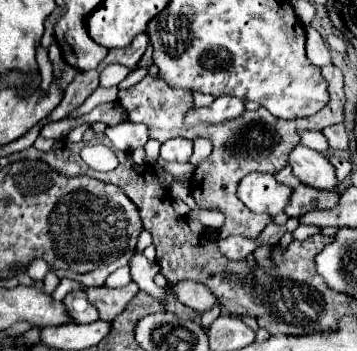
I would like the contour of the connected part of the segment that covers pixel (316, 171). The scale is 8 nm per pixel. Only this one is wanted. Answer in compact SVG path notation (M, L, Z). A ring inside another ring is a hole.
M296 145L290 153L290 167L300 183L320 189L320 191L334 191L336 189L336 173L328 159L304 145Z

